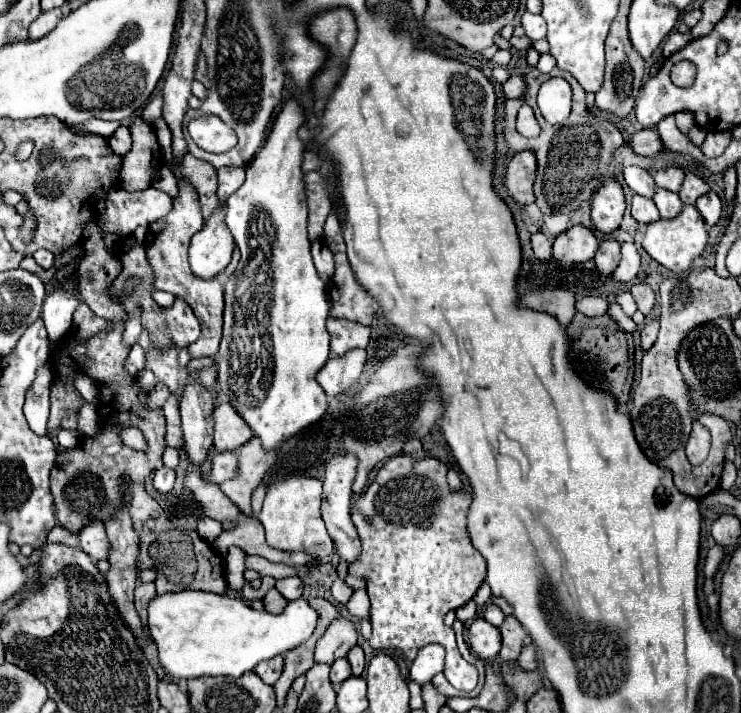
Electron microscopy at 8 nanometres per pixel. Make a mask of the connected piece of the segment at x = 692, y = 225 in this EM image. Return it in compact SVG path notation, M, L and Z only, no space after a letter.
M684 206L684 210L672 220L658 220L646 226L642 234L642 248L650 254L652 260L662 264L664 268L672 270L674 274L684 274L690 270L694 258L702 256L704 246L708 242L708 226L704 224L702 216L694 206Z

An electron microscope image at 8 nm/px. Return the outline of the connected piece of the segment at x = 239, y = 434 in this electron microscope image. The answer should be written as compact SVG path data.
M222 402L214 408L214 448L216 452L228 452L236 450L242 444L246 444L254 432L250 432L250 426L238 416L238 412L232 408L230 402Z

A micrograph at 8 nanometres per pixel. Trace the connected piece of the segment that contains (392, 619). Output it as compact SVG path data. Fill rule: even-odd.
M398 454L390 458L376 474L374 482L368 486L364 494L352 506L352 522L362 542L362 550L358 560L348 566L348 574L366 580L366 592L370 596L370 622L372 622L372 638L368 644L374 650L390 650L396 648L404 654L406 660L416 658L416 640L426 646L428 642L438 642L446 648L446 668L444 674L448 682L462 692L470 692L476 688L478 670L466 662L460 652L454 630L448 628L442 620L446 612L458 610L464 606L480 584L486 578L486 562L482 554L470 544L470 534L466 530L466 516L472 500L472 492L450 490L446 482L448 466L432 456L414 460L406 454ZM380 504L394 504L394 522L386 520Z

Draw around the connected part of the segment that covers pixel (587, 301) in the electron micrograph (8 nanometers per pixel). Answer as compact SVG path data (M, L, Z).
M586 296L576 302L576 310L586 316L602 316L608 310L608 302L600 296Z

